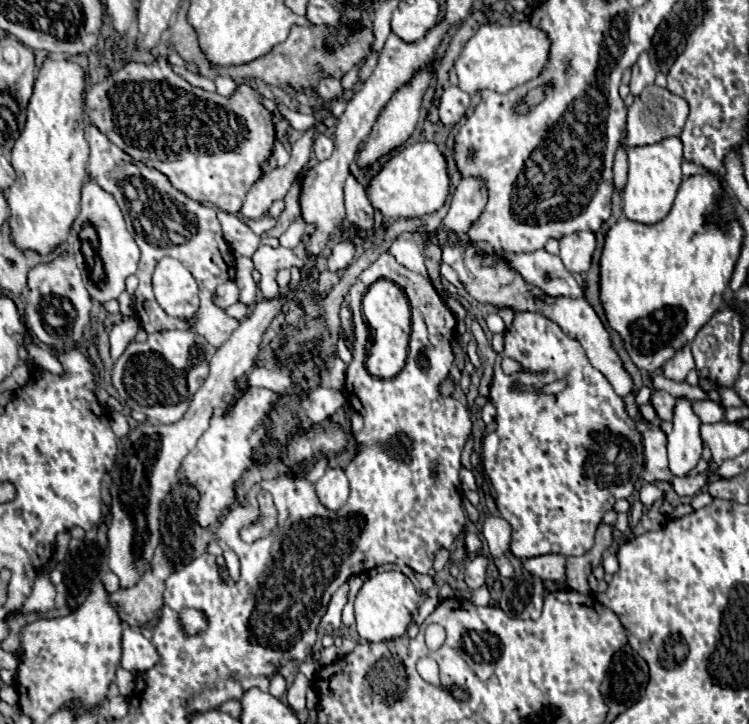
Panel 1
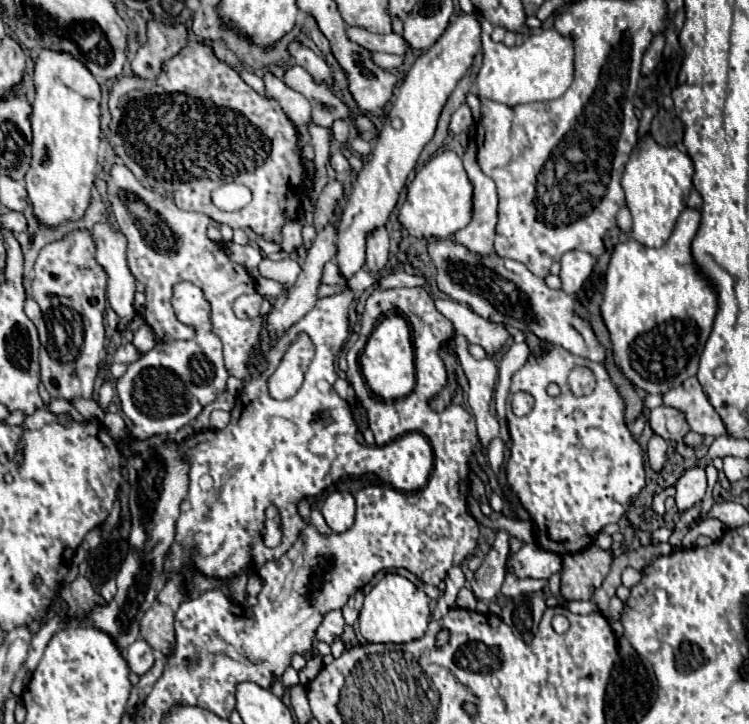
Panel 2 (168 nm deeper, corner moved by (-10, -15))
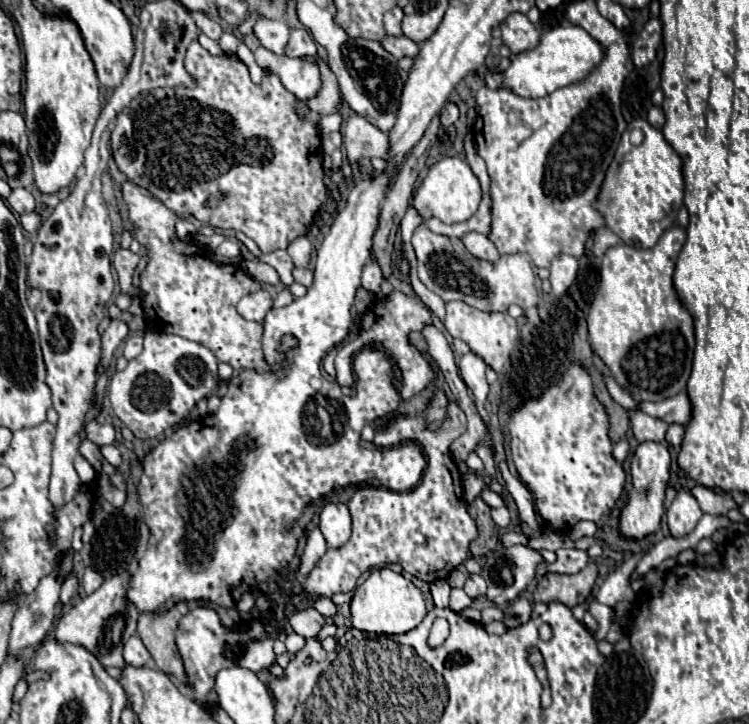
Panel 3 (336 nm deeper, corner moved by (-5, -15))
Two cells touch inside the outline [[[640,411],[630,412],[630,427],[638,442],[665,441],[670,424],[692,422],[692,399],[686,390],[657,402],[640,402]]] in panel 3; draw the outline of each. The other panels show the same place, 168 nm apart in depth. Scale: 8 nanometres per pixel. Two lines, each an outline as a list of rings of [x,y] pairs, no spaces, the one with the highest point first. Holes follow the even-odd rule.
[[[686,390],[677,392],[677,395],[657,402],[640,402],[639,410],[652,417],[664,419],[670,424],[688,426],[692,422],[692,399]]]
[[[643,411],[630,412],[630,427],[638,442],[644,441],[665,441],[670,423],[664,419],[658,419],[643,413]]]

